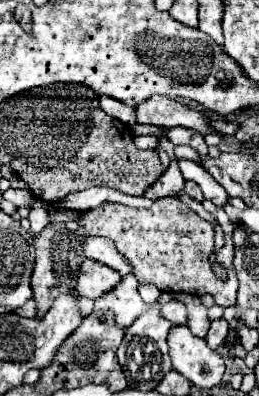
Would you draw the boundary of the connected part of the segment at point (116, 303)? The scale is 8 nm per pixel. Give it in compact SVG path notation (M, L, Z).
M125 276L121 278L121 282L107 292L105 296L97 298L97 300L89 300L89 298L79 298L79 310L81 316L89 316L89 312L93 312L93 308L107 308L115 314L115 324L117 328L129 328L137 316L141 316L147 308L147 304L143 302L143 298L137 292L137 278L135 276Z

